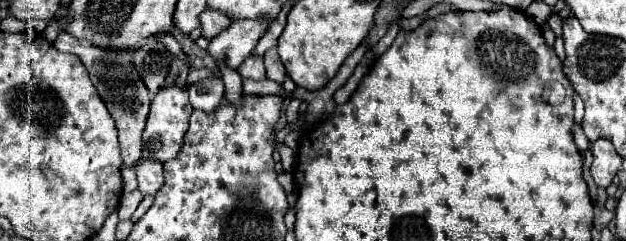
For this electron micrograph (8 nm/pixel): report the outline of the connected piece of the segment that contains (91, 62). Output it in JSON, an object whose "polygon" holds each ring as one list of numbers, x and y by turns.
{"polygon":[[60,33,54,41,54,47,58,51,68,51,68,53,78,55,82,59,84,67,88,69,94,87,98,89,102,101,106,103,106,107,116,123,116,129,120,135,120,149,122,149,122,167,128,167,134,161,138,161,142,157,142,133,144,133,148,109,150,109,150,103,154,97,150,91,146,91,144,83,140,81,140,77,130,61,130,55,100,51,100,49,92,47,88,41,78,41,68,33]]}

